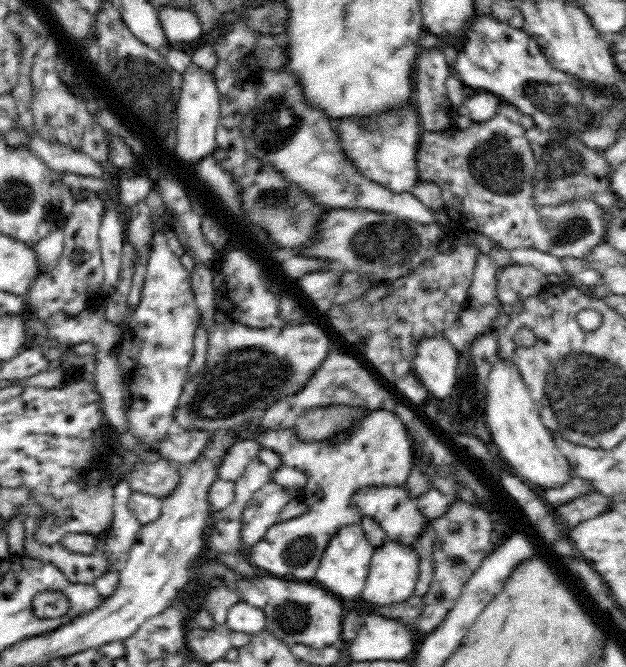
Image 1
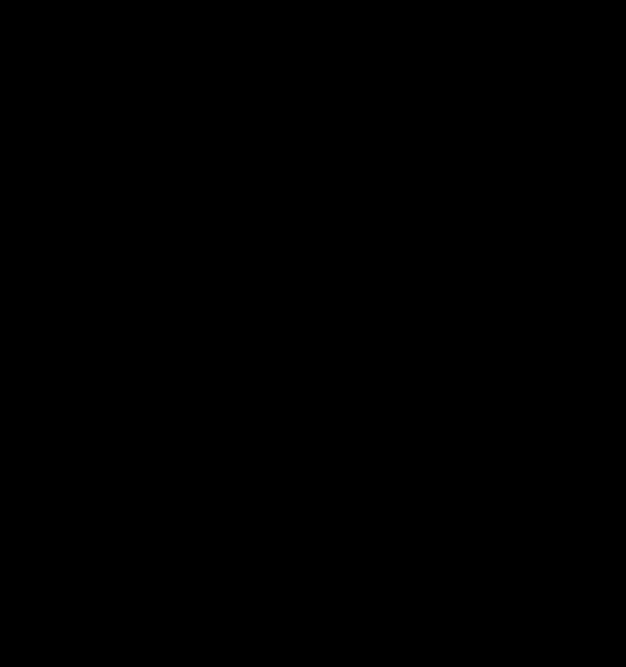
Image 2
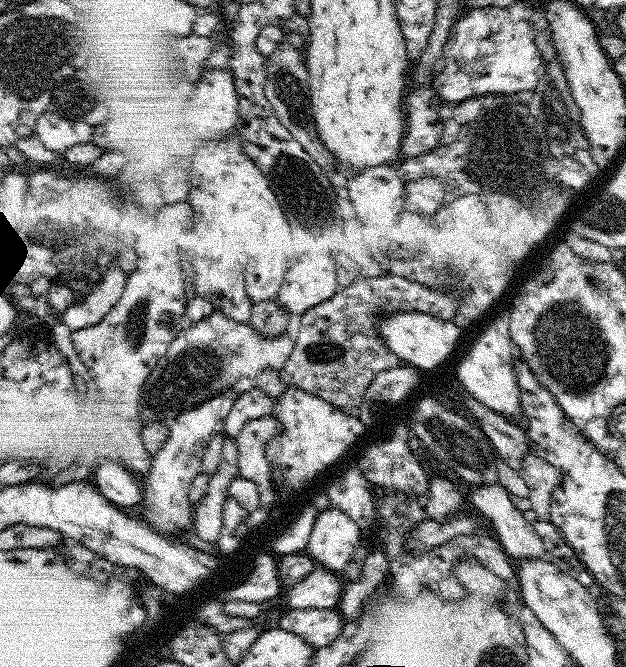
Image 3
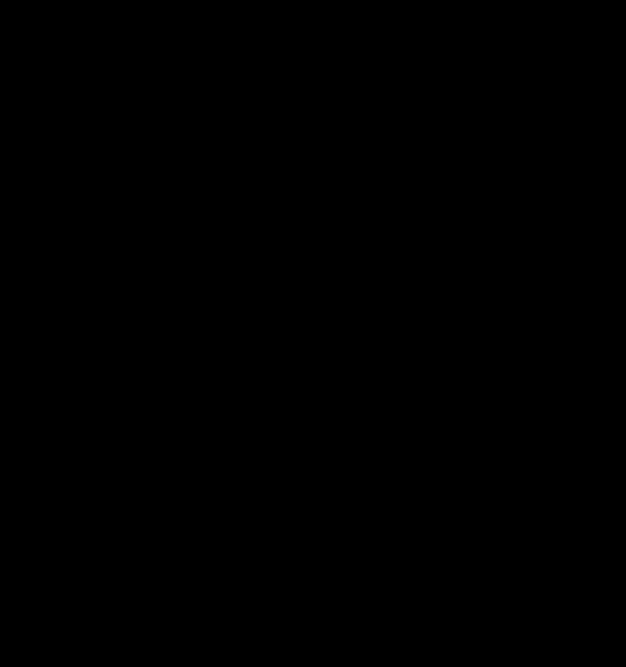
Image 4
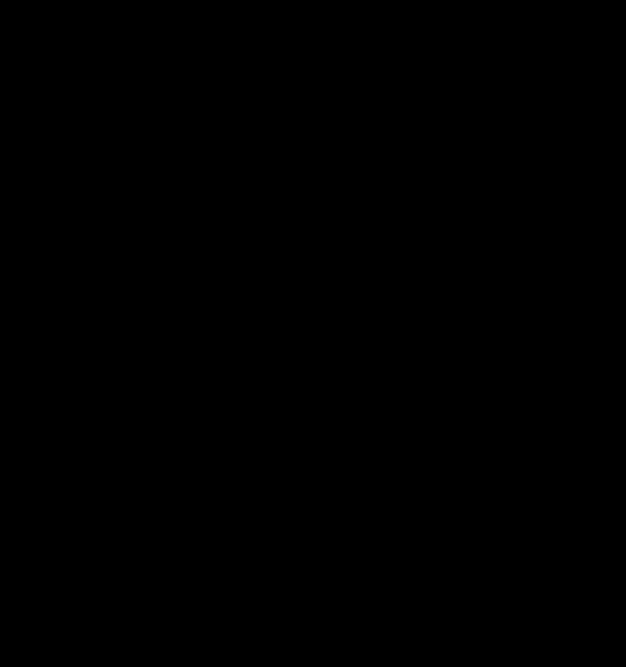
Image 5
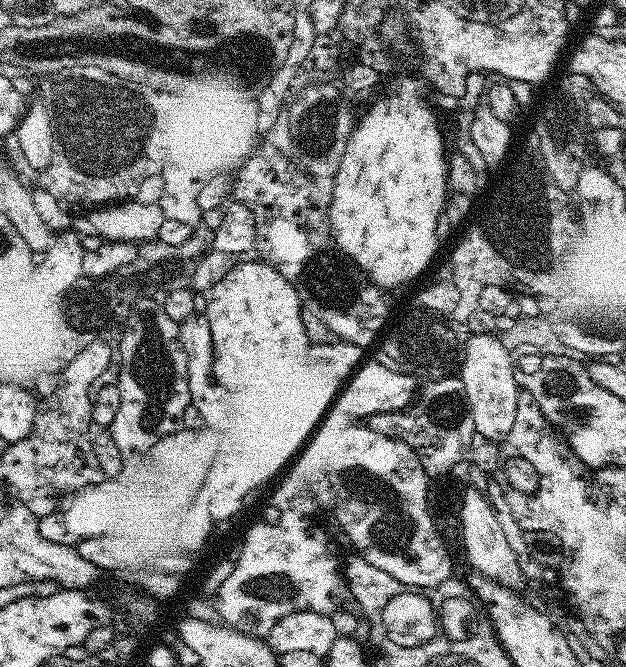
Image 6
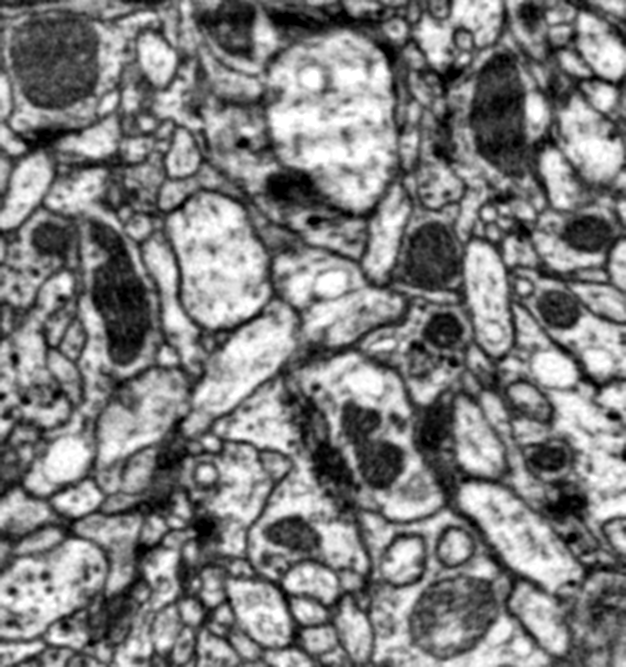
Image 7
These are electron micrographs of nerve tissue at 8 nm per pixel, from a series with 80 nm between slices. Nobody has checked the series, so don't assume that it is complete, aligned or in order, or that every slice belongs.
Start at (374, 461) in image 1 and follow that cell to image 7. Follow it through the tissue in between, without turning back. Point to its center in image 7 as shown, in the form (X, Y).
(303, 516)

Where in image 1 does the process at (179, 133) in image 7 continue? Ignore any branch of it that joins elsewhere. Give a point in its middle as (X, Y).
(198, 112)

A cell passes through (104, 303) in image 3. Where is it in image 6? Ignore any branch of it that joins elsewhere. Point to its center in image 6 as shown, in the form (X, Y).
(109, 402)

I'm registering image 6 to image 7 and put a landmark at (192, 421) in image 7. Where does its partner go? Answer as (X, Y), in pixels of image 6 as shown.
(213, 492)

